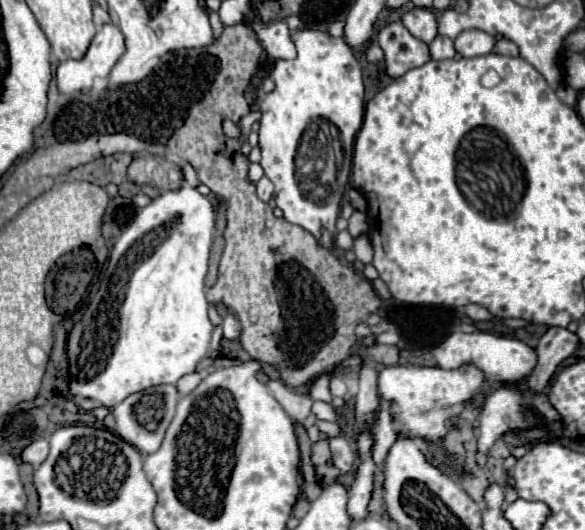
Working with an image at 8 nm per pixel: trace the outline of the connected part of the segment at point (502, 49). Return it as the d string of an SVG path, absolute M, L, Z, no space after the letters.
M499 38L497 44L495 44L495 48L493 48L493 52L495 54L507 54L507 56L519 56L517 46L513 42L509 42L507 38Z

